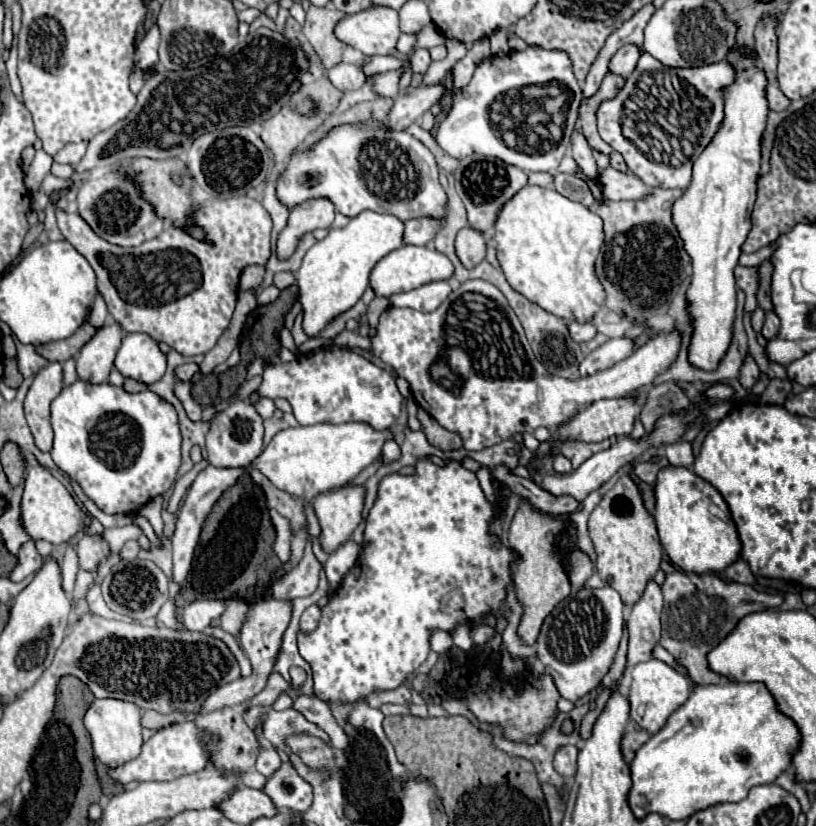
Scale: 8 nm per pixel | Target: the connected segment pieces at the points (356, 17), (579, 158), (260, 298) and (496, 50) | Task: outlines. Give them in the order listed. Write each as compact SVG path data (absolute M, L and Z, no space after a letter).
M370 4L352 16L344 16L334 26L334 34L366 56L390 56L396 52L396 40L400 36L398 12L388 6Z
M576 130L572 134L570 146L572 146L572 158L576 160L576 164L584 172L584 176L590 178L590 180L596 180L598 168L596 168L596 162L592 158L592 148L588 146L588 142L586 142L586 138L584 138L584 134L580 130Z
M268 286L268 288L262 288L262 292L260 292L260 294L256 294L256 302L258 302L258 306L270 304L270 302L274 302L274 300L278 298L278 294L280 294L280 290L278 290L276 286Z
M498 30L494 36L490 36L490 46L494 56L504 56L510 52L506 40L508 40L508 30Z

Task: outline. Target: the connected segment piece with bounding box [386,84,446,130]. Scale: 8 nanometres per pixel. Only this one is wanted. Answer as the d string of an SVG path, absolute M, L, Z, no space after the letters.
M436 84L436 86L420 86L416 92L410 92L406 96L398 96L390 108L388 114L388 128L390 130L406 130L412 122L416 122L424 112L430 110L430 106L434 106L442 94L444 94L444 86Z

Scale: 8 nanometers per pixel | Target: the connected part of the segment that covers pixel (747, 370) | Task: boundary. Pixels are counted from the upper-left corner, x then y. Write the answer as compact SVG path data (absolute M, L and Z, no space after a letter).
M748 356L746 362L744 362L744 366L742 366L742 370L740 370L740 384L746 390L750 390L758 380L760 380L760 368L752 360L752 356Z

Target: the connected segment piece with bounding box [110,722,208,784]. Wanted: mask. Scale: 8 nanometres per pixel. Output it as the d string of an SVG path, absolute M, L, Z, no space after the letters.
M180 722L180 724L172 724L164 730L158 730L148 742L144 742L142 754L134 762L128 762L126 766L110 770L110 776L122 784L132 782L132 780L163 782L204 770L206 766L208 766L208 758L206 758L204 748L198 742L198 730L194 728L192 722Z

